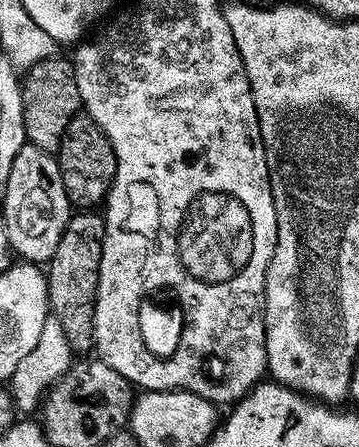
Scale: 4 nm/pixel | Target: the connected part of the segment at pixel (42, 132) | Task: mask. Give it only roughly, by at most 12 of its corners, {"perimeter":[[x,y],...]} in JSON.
{"perimeter":[[38,61],[21,88],[27,143],[57,153],[82,108],[73,63]]}

